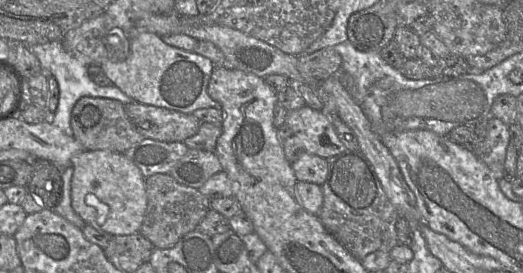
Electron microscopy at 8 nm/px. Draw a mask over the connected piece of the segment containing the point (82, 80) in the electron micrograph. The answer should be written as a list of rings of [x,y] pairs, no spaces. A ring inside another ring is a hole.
[[[55,40],[46,44],[28,45],[31,52],[39,59],[42,72],[56,78],[59,85],[59,104],[50,121],[59,127],[66,135],[73,136],[71,127],[71,113],[75,103],[81,97],[101,97],[115,99],[123,105],[127,105],[133,100],[123,93],[117,86],[99,86],[95,84],[88,76],[88,67],[85,63],[81,63],[77,58],[72,56],[63,46],[61,40]]]

